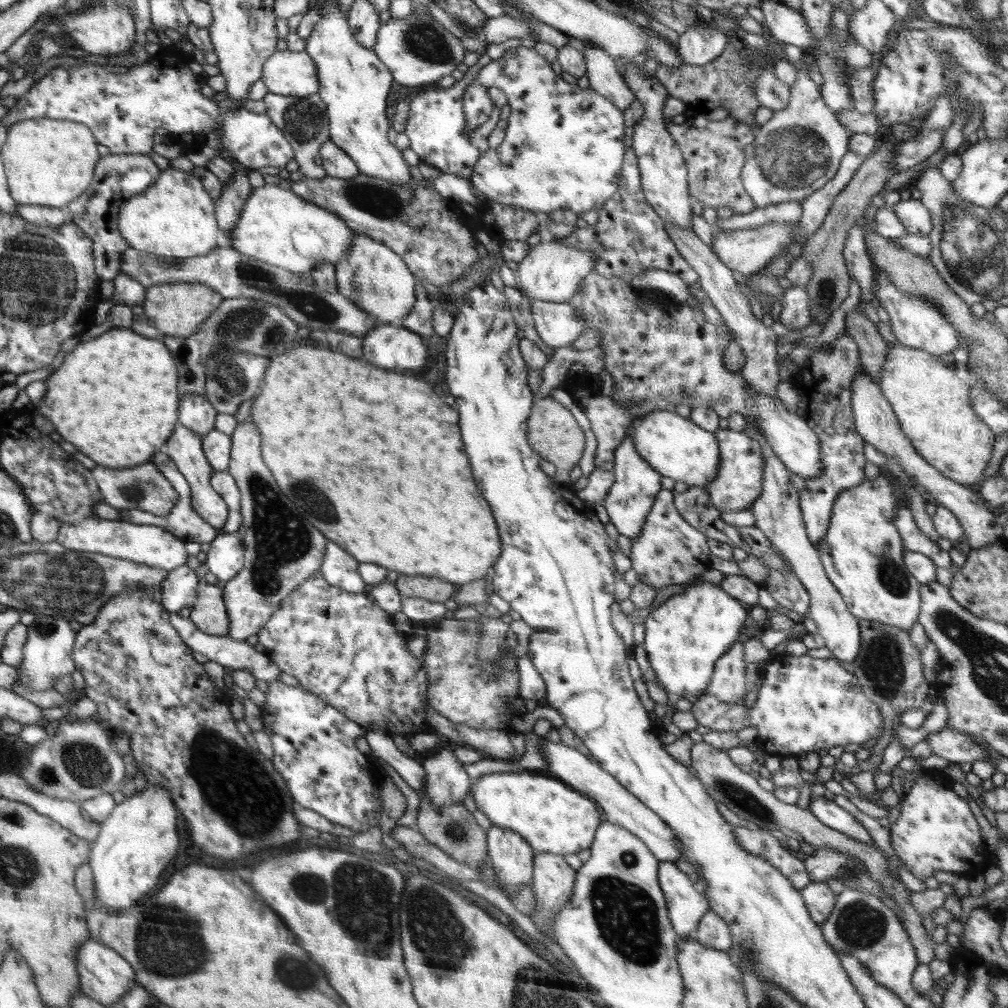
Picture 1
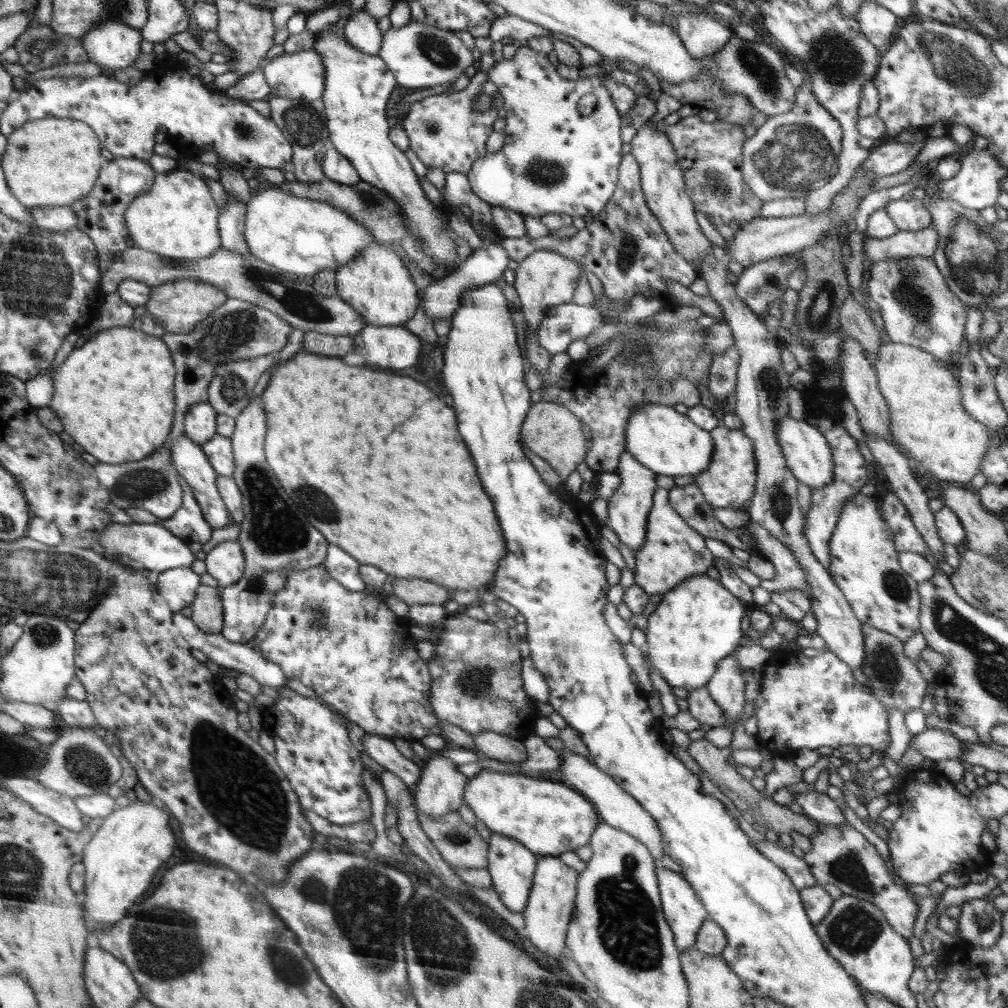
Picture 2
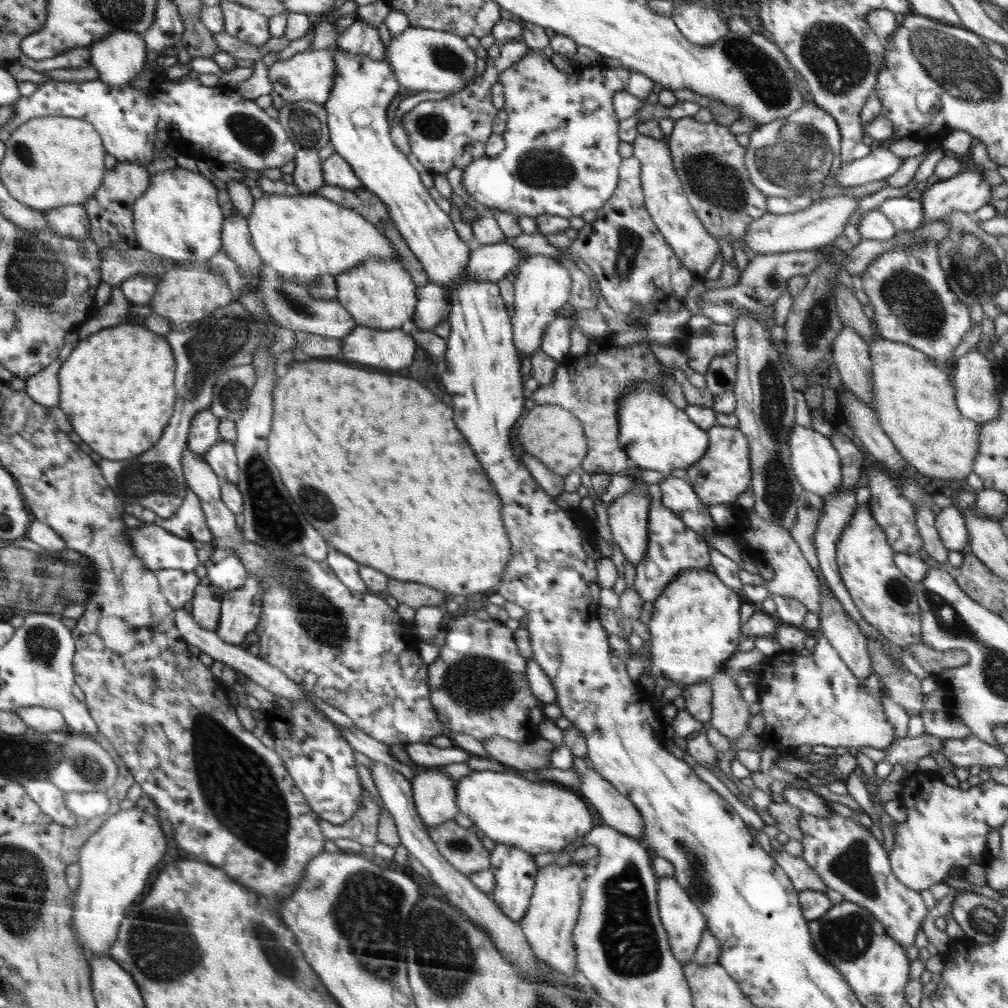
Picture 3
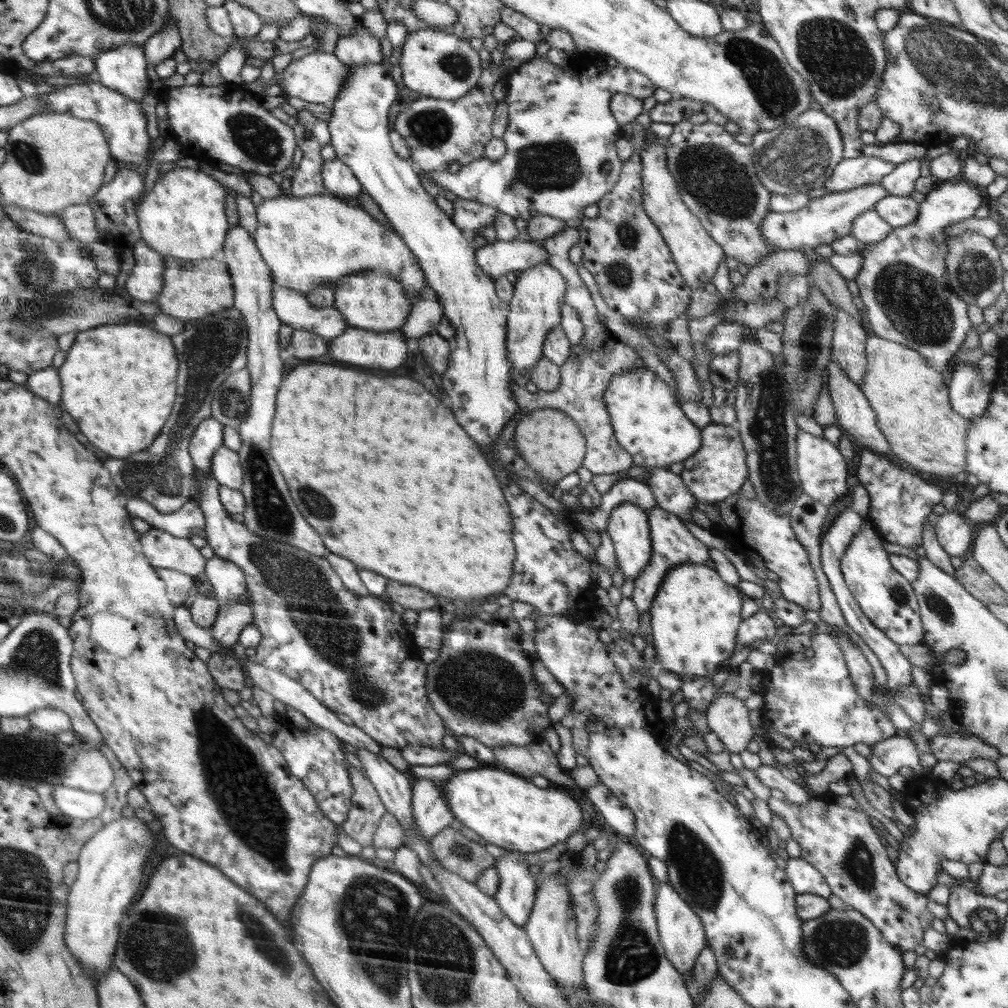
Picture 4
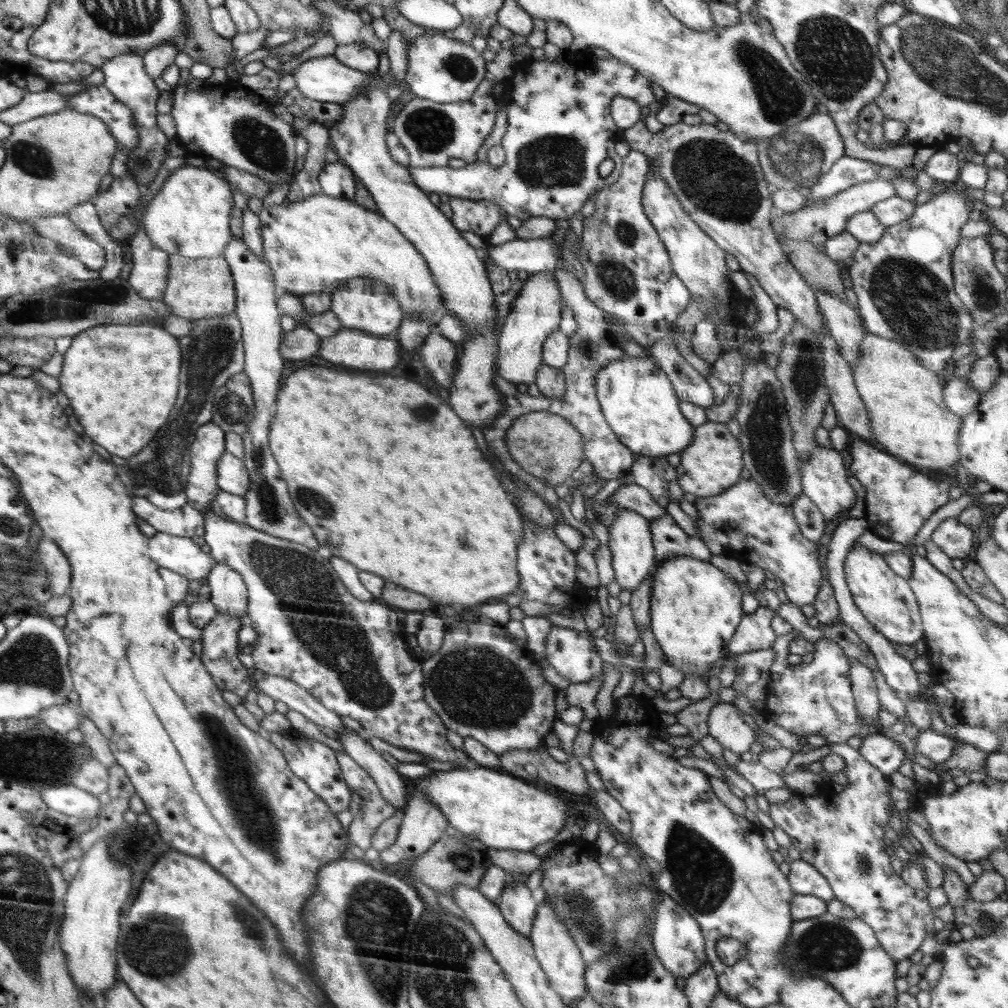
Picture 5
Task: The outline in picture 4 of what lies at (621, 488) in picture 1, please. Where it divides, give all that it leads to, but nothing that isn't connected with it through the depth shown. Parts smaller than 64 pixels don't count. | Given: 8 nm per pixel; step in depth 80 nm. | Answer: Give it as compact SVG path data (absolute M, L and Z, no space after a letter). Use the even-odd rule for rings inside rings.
M625 502L612 509L607 524L617 564L625 580L635 582L651 559L648 515L637 504Z

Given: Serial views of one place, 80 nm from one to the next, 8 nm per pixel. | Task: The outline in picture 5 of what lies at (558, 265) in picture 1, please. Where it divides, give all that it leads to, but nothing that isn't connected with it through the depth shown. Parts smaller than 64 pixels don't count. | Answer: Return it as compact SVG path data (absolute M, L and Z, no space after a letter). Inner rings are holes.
M548 271L528 273L528 279L511 304L511 311L497 340L498 354L497 366L499 376L510 383L532 384L537 377L538 369L543 365L541 356L545 340L559 329L562 312L562 298L559 286L559 276ZM557 278L557 279L554 279Z

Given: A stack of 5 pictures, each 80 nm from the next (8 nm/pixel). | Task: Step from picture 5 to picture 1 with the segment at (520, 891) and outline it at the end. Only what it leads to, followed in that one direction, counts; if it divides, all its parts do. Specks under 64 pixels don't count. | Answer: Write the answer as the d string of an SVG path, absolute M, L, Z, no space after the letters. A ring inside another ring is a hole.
M495 824L487 831L487 854L499 882L507 892L533 883L535 852L520 834Z

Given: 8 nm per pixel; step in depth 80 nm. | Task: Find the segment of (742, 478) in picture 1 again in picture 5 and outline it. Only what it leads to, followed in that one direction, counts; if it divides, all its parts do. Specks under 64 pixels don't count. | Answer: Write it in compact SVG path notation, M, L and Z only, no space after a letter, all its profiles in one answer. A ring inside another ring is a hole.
M706 421L693 430L693 442L680 453L677 481L684 492L698 497L719 495L740 479L744 468L741 444L725 423Z

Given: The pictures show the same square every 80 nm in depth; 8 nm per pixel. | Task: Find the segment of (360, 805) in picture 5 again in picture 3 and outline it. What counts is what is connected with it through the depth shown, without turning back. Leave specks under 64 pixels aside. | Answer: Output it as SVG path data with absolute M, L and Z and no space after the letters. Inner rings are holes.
M368 791L361 794L362 806L360 810L341 825L321 820L321 831L330 840L348 838L356 840L361 845L373 846L377 843L377 829L381 814L378 804Z

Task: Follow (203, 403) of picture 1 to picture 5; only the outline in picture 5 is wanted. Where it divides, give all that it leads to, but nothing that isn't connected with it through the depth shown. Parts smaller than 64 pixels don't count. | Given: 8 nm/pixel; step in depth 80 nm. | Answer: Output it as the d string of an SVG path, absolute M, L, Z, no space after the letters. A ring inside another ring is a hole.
M211 420L210 424L202 425L202 432L198 432L198 444L194 444L194 476L190 476L190 506L202 511L214 504L217 492L217 465L225 454L225 432Z

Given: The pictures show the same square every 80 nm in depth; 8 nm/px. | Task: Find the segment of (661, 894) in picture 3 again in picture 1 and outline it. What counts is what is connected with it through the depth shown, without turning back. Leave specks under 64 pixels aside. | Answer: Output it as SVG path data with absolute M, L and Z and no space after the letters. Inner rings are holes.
M659 861L657 877L674 932L679 938L693 936L701 918L709 911L706 897L672 861Z

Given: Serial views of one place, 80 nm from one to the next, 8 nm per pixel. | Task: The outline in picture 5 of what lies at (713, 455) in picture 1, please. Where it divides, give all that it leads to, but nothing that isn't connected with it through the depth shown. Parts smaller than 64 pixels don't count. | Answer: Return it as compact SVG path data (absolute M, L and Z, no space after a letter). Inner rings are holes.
M647 349L648 355L646 355L644 358L630 357L626 355L622 359L611 360L605 365L602 365L595 377L596 396L598 397L606 422L610 425L610 428L614 431L614 434L616 434L617 439L622 442L624 446L627 446L636 455L644 455L645 457L650 458L667 458L670 453L674 452L674 454L680 454L686 447L689 447L689 444L693 442L693 430L695 427L693 424L690 424L690 421L686 420L686 417L681 413L679 400L670 379L668 378L668 375L660 368L660 366L658 366L656 359L650 355L650 351L650 349Z

